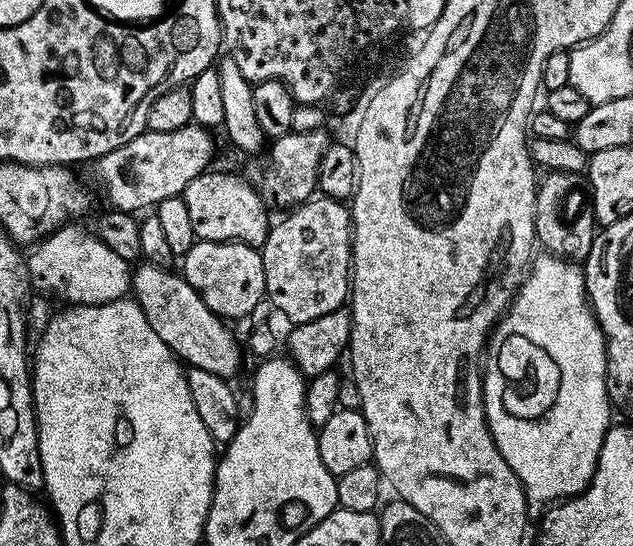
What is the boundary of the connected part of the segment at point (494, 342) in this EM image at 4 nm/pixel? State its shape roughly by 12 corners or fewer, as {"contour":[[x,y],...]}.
{"contour":[[541,254],[483,360],[485,417],[530,505],[589,486],[605,335]]}

